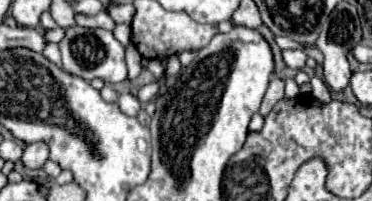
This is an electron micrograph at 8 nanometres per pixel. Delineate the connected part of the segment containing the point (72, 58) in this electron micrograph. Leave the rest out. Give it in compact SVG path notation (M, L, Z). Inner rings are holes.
M68 27L64 39L58 43L62 53L62 67L70 75L82 77L86 81L102 79L104 83L120 83L126 79L126 61L124 47L114 39L112 31L106 29L86 29L86 27Z

